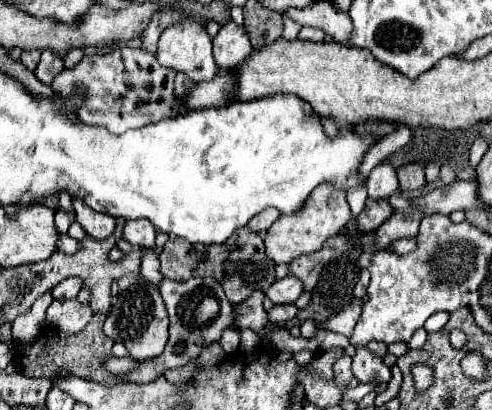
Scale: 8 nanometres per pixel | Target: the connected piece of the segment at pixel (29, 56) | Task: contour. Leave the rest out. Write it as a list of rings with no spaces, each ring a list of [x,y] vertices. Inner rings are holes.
[[[32,49],[32,51],[22,51],[22,57],[20,57],[22,65],[24,65],[26,69],[30,69],[30,71],[36,69],[38,59],[40,59],[40,51],[36,51],[36,49]]]

